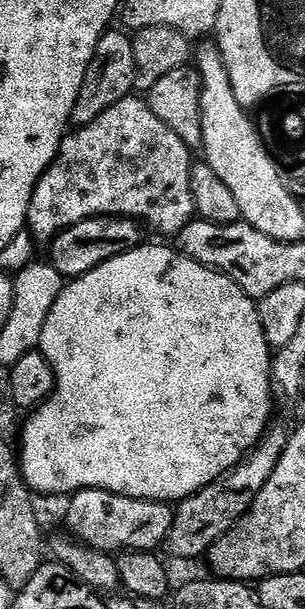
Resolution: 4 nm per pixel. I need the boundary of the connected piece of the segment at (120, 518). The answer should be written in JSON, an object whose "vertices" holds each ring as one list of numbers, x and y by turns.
{"vertices":[[85,488,69,497,66,508,66,524,69,535,101,552,154,552,166,543,166,535,172,530,175,509,161,500,137,500,120,494,105,492,99,488]]}

